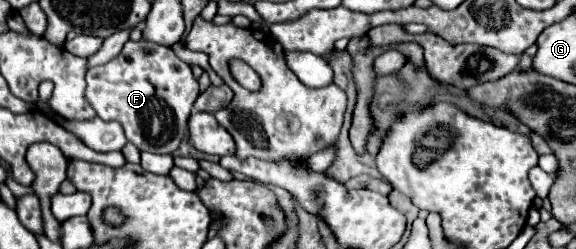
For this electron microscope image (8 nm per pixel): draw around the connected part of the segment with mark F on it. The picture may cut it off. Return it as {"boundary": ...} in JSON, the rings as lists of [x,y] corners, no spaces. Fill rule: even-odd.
{"boundary":[[[148,40],[126,42],[122,52],[108,64],[94,66],[86,74],[86,98],[102,120],[118,120],[132,142],[142,152],[172,154],[180,148],[192,104],[200,94],[192,70],[172,48]]]}

